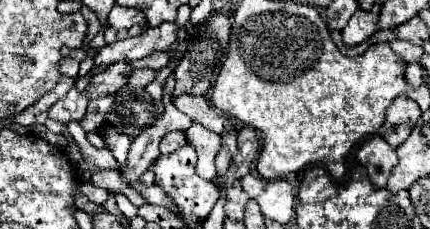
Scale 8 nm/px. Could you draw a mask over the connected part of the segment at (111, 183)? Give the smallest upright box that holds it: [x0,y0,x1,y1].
[90,170,144,206]

